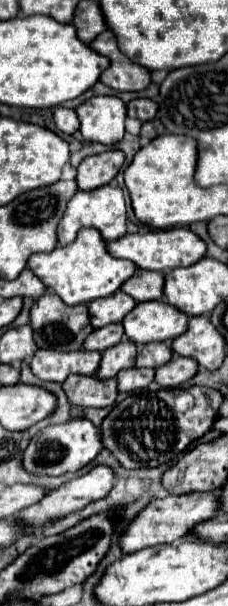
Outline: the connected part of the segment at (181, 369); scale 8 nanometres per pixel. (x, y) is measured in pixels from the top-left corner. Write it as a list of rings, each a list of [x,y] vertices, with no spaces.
[[[174,355],[170,359],[170,363],[162,365],[156,369],[156,375],[154,375],[154,381],[160,385],[160,387],[168,387],[168,389],[174,389],[178,387],[180,383],[192,379],[198,371],[198,363],[194,363],[194,359],[182,359],[178,355]]]

